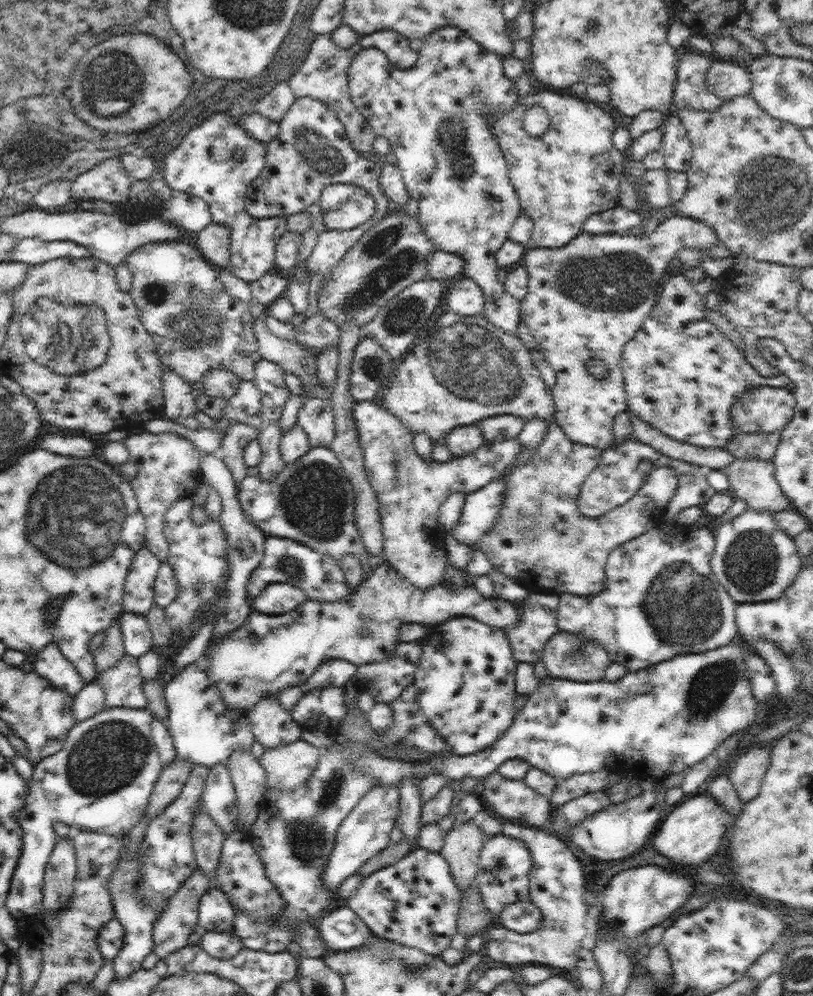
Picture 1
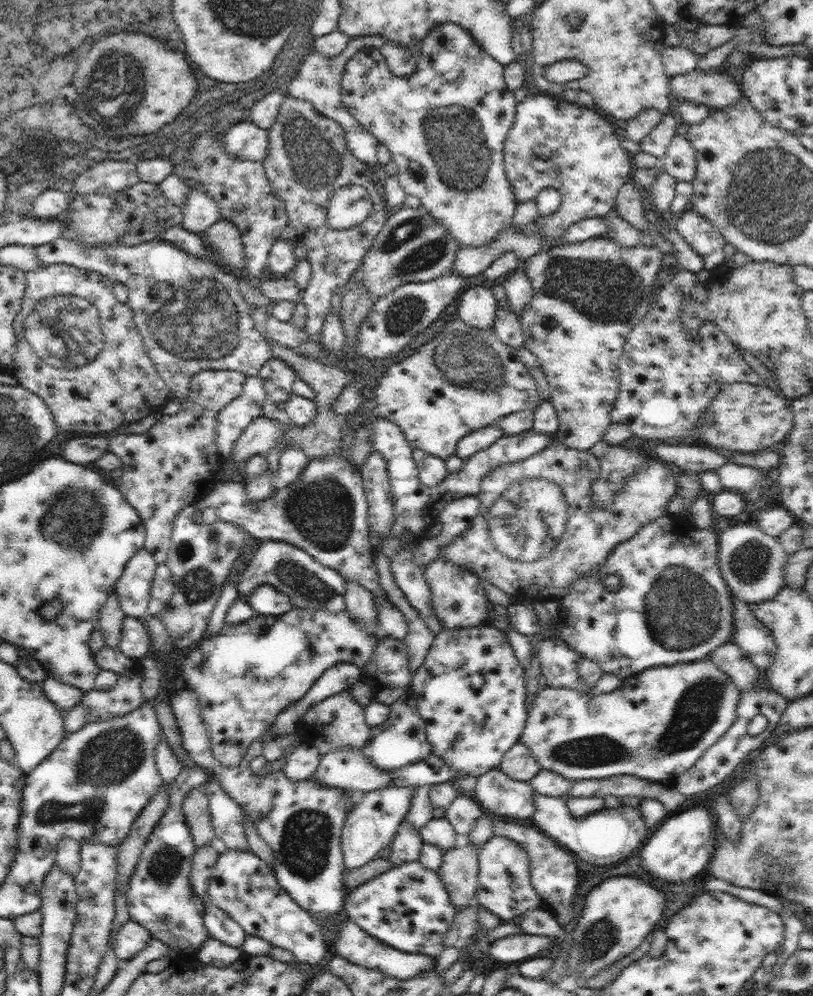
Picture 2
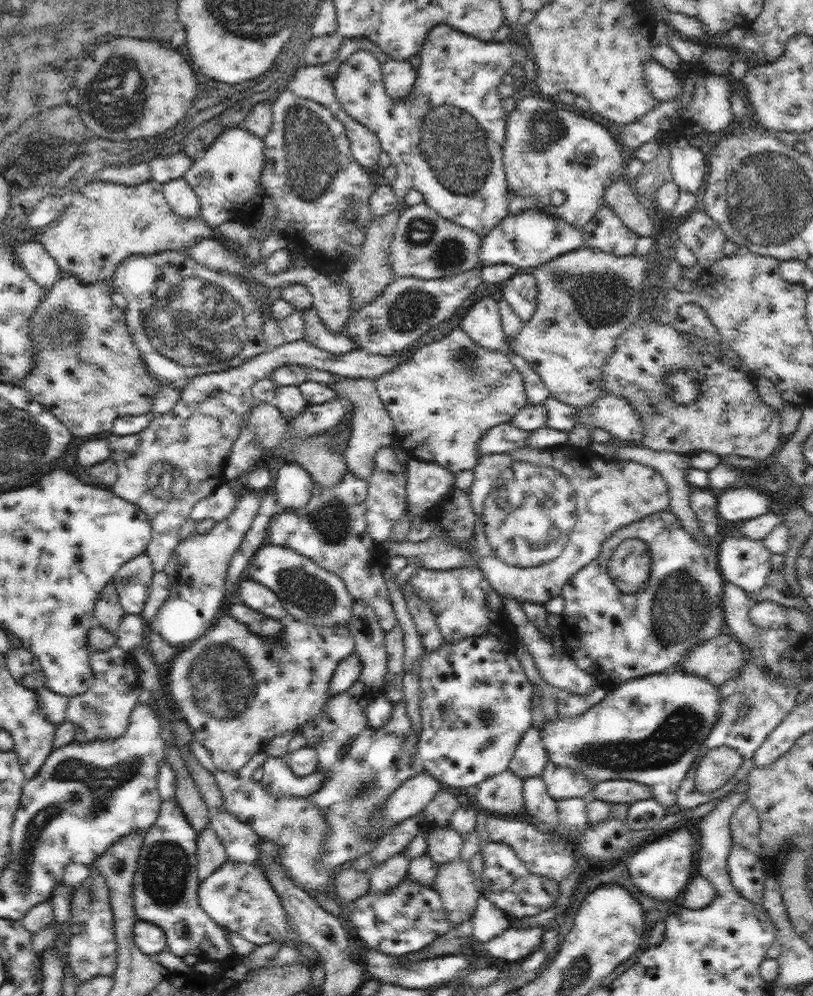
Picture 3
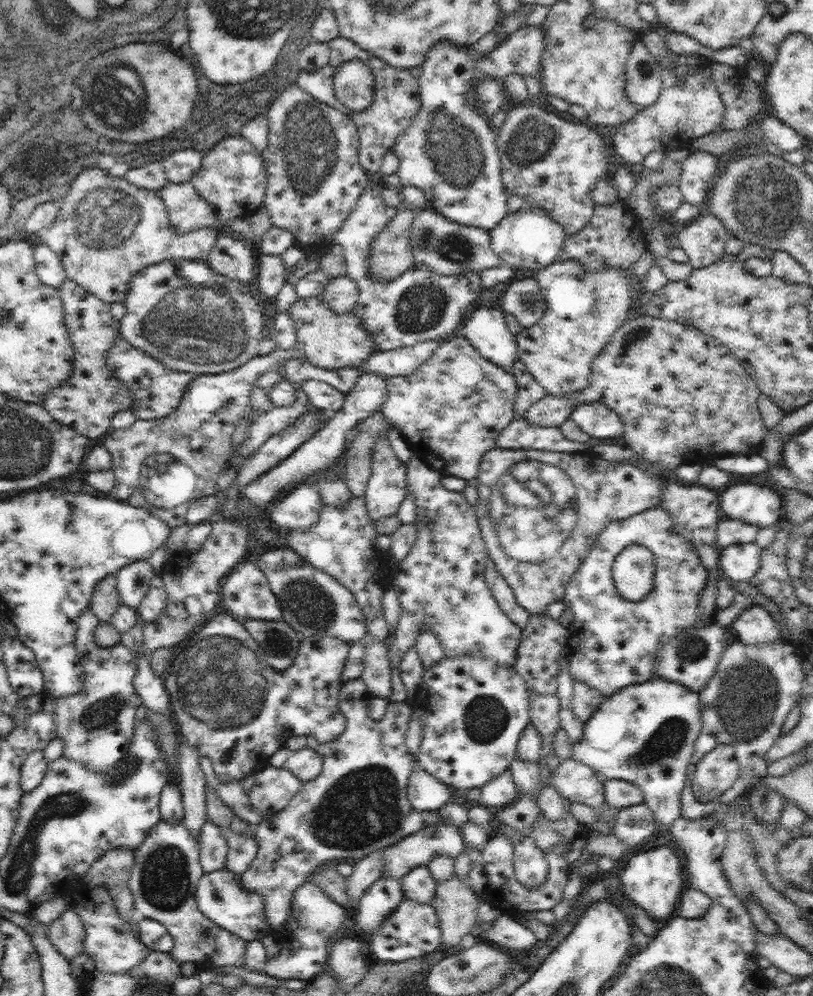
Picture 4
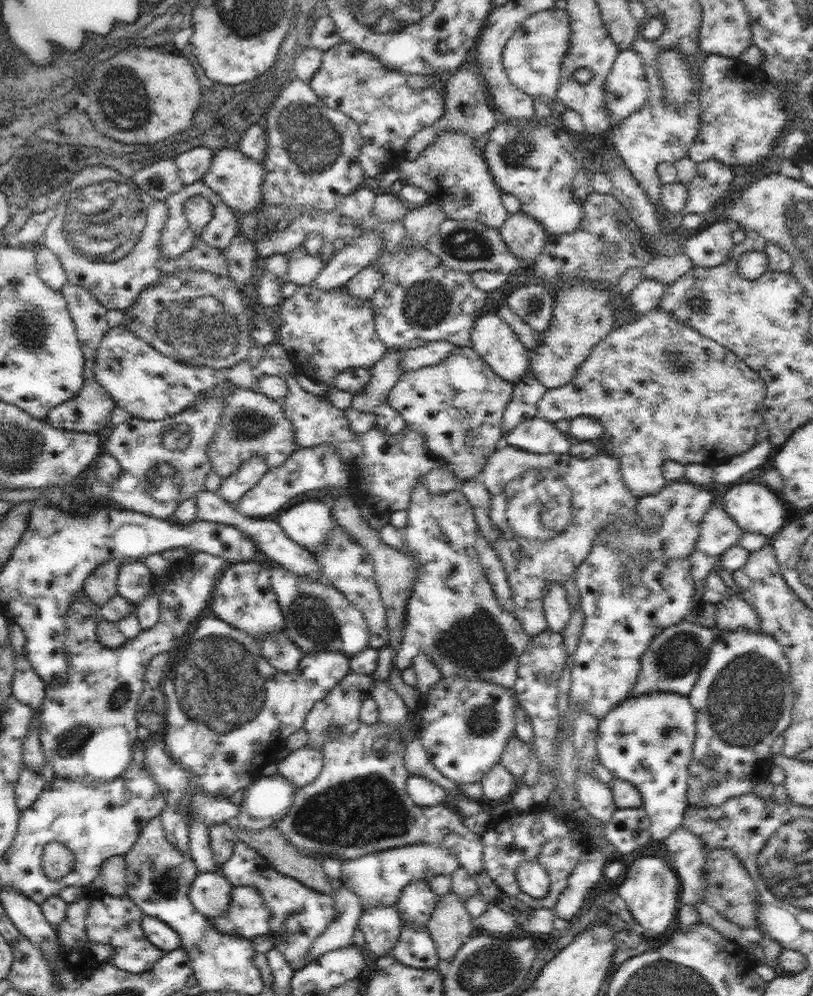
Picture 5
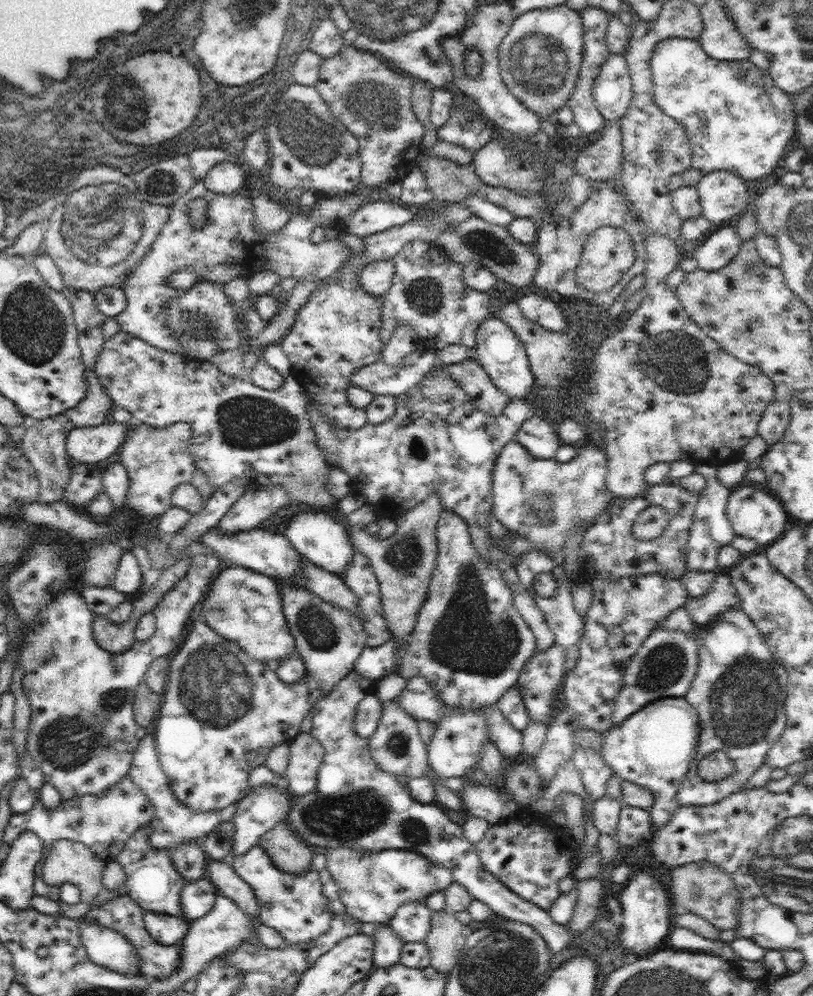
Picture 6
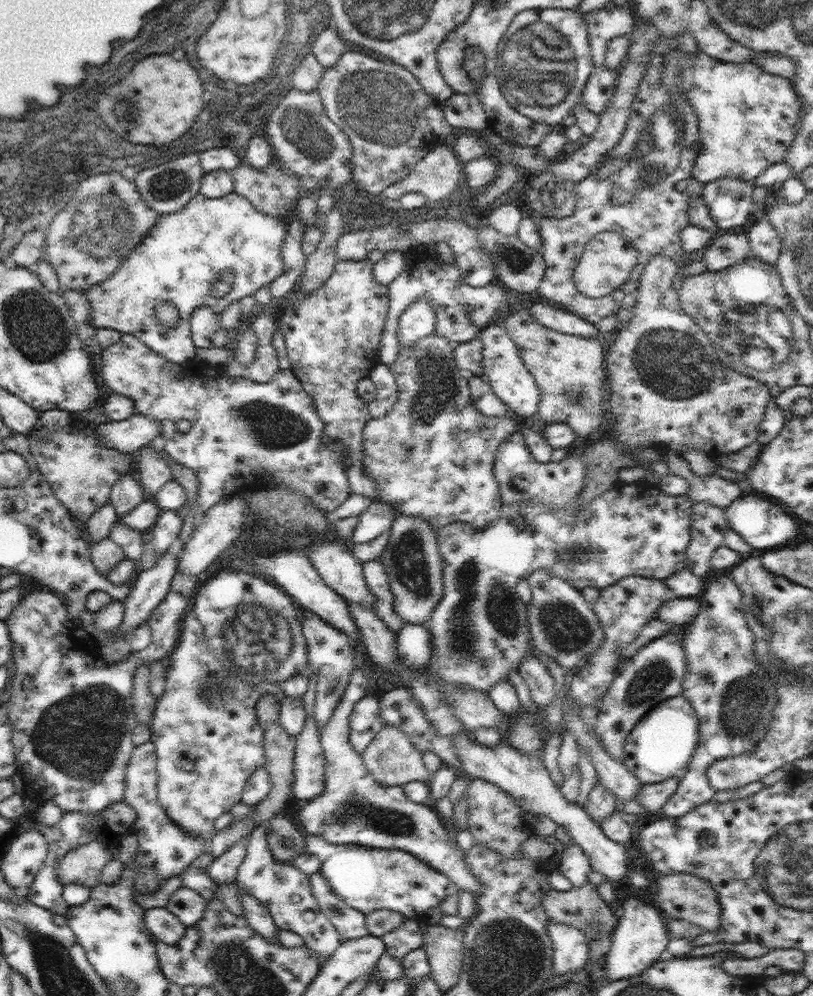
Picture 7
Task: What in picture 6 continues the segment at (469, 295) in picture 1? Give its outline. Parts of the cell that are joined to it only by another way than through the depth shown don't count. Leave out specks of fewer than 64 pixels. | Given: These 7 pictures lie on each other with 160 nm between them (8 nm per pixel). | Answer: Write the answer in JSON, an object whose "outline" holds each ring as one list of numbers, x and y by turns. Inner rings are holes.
{"outline":[[498,317,483,320,476,331,474,358,490,376,492,382,511,399,527,398,535,384,525,346,517,334]]}

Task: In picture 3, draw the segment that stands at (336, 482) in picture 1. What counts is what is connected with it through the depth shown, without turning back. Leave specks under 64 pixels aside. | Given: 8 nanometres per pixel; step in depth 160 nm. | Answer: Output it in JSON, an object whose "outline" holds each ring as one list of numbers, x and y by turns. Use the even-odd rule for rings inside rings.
{"outline":[[347,470,343,480,334,486,320,486,315,482,306,506,295,510,281,509,272,516,267,530,267,542,288,546,313,560,318,566,337,574,344,581,350,596,371,608,379,619,382,631,388,633,399,624,383,575,382,550,367,533,367,488,367,480,362,480],[226,482,220,484,217,489,202,500,199,500,192,509,192,520,212,518,212,520,224,521,236,506,238,497,230,489]]}

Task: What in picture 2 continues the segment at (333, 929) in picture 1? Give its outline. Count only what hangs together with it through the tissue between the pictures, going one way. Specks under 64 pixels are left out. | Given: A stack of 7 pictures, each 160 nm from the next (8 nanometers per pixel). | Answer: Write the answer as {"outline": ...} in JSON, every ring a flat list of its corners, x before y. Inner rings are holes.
{"outline":[[349,917,340,925,338,939,333,942,329,947,336,950,336,955,344,960,348,960,348,962,358,966,371,968,372,970,381,970,398,980,408,980,435,968,436,957,396,950,393,946,388,946,385,942,378,940,378,938,370,936,365,930,362,930,361,926,352,922]]}

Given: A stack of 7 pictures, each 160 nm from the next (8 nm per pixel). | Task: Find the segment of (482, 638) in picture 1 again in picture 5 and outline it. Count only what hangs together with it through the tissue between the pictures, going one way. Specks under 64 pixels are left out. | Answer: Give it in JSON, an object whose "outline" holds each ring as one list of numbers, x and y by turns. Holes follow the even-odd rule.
{"outline":[[442,678,436,687,430,689,428,695,421,697,421,703,416,706,419,716,419,724,416,728,425,752,442,775,454,781,458,786,480,782,492,766,500,762,506,750,506,741,515,732,514,709,516,705,518,705,518,700,514,690,506,689,498,683,490,683,480,678]]}

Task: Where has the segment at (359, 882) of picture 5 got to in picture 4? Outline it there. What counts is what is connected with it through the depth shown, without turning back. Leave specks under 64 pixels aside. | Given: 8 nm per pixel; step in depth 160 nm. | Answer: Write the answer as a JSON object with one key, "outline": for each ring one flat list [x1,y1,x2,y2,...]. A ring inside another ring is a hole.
{"outline":[[441,823,436,826,426,827,416,834,410,834,404,837,384,851,382,874,387,874,387,876,401,880,413,868,428,865,429,862,432,862,434,858,441,854,456,859,462,851,462,848,462,836,460,835,459,826]]}

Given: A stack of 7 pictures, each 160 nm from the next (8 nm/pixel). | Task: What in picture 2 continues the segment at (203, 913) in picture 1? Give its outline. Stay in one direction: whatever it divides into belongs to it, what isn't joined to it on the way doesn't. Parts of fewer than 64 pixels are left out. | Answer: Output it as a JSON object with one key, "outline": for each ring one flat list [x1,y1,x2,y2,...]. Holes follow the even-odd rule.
{"outline":[[205,900,204,906,204,924,210,936,224,944,241,948,247,937,244,929,214,903]]}

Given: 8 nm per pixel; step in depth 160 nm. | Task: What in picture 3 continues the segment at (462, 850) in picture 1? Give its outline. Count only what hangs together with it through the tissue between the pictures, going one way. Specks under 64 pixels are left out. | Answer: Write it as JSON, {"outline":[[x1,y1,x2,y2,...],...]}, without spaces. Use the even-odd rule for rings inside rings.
{"outline":[[458,858,439,865,432,884,440,895,442,907,446,909,452,925,471,919,477,907,476,902,481,896,479,883,472,875,468,863]]}

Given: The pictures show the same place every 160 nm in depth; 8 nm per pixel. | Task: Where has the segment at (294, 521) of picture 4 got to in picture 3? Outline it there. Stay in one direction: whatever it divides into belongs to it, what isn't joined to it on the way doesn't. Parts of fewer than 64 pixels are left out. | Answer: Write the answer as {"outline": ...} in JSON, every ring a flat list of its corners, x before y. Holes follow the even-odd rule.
{"outline":[[288,461,278,470,273,481,275,497,281,509,303,508,314,490,311,474,298,463]]}

